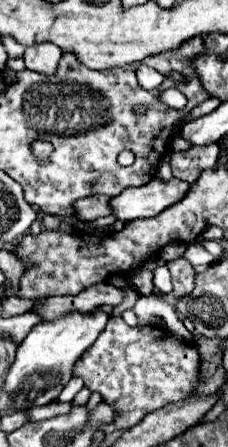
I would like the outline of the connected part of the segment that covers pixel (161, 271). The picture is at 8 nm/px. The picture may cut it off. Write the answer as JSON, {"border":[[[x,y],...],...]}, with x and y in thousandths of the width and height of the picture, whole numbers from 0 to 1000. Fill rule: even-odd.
{"border":[[[706,593],[671,606],[671,633],[706,655],[750,655],[750,647],[759,647],[750,642],[750,620],[741,620],[741,602],[724,593]]]}

